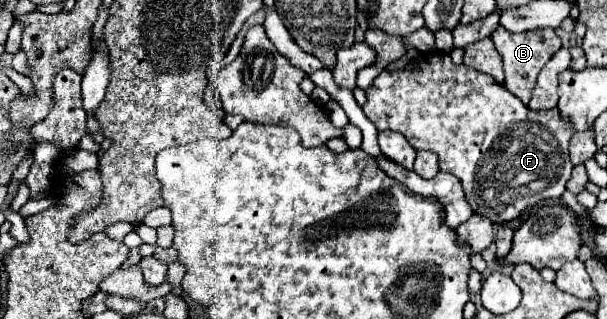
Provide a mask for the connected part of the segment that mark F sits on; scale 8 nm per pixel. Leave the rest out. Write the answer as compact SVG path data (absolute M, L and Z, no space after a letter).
M441 51L425 53L397 71L381 71L371 89L367 89L363 111L379 131L393 129L405 135L413 149L435 151L439 155L439 169L453 173L465 185L465 195L473 211L489 217L493 223L511 221L523 209L543 199L559 199L571 177L569 141L575 131L569 117L561 117L557 107L547 111L529 109L491 75L463 63L455 65Z

